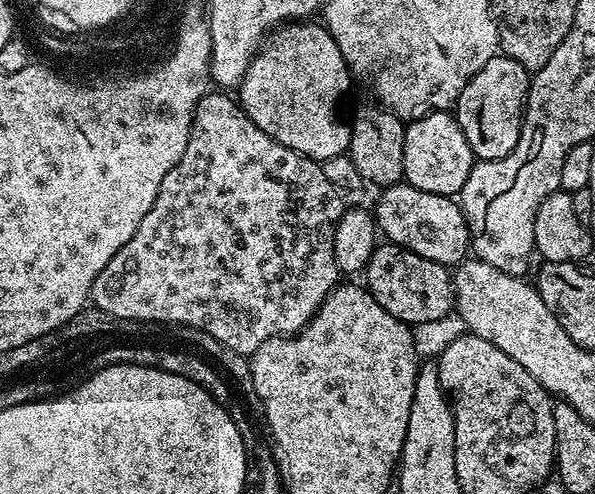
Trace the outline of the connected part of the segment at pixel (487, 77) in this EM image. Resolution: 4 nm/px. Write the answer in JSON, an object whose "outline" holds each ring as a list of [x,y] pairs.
{"outline":[[[498,55],[487,59],[487,63],[475,71],[467,87],[463,87],[455,106],[455,116],[477,161],[503,159],[515,151],[515,143],[519,143],[521,134],[521,121],[525,118],[530,80],[530,70],[525,69],[523,63]]]}

